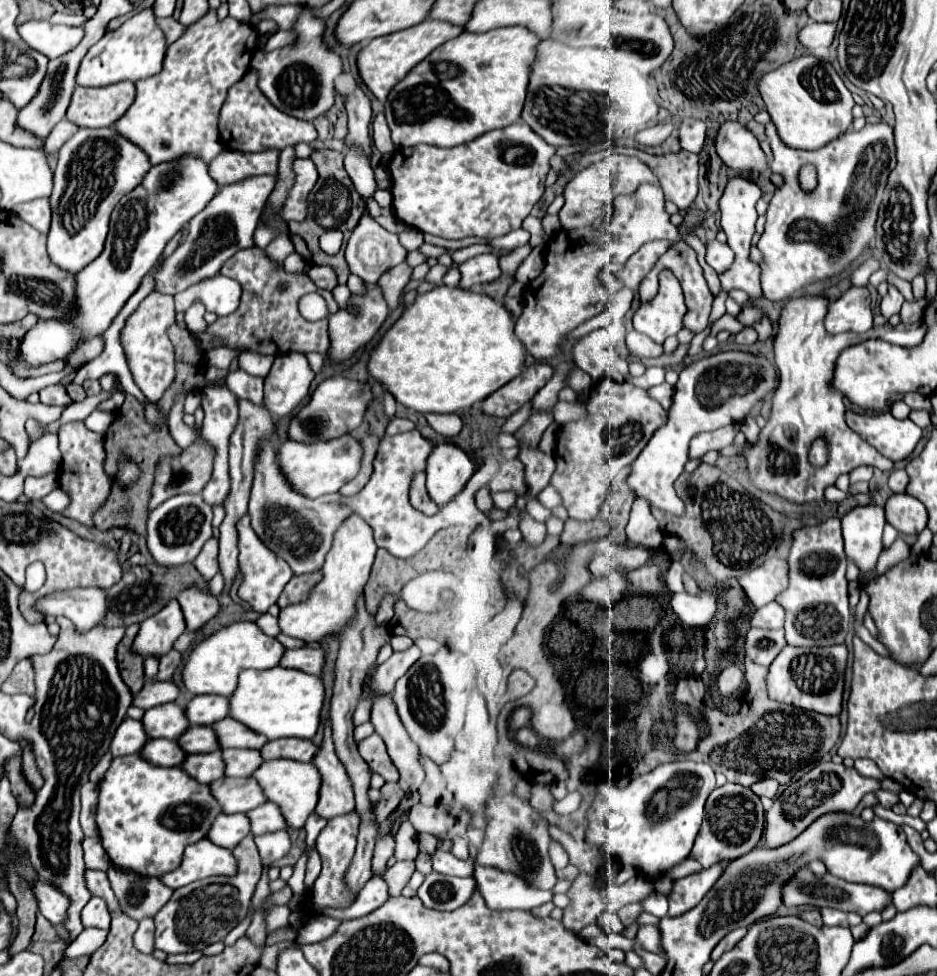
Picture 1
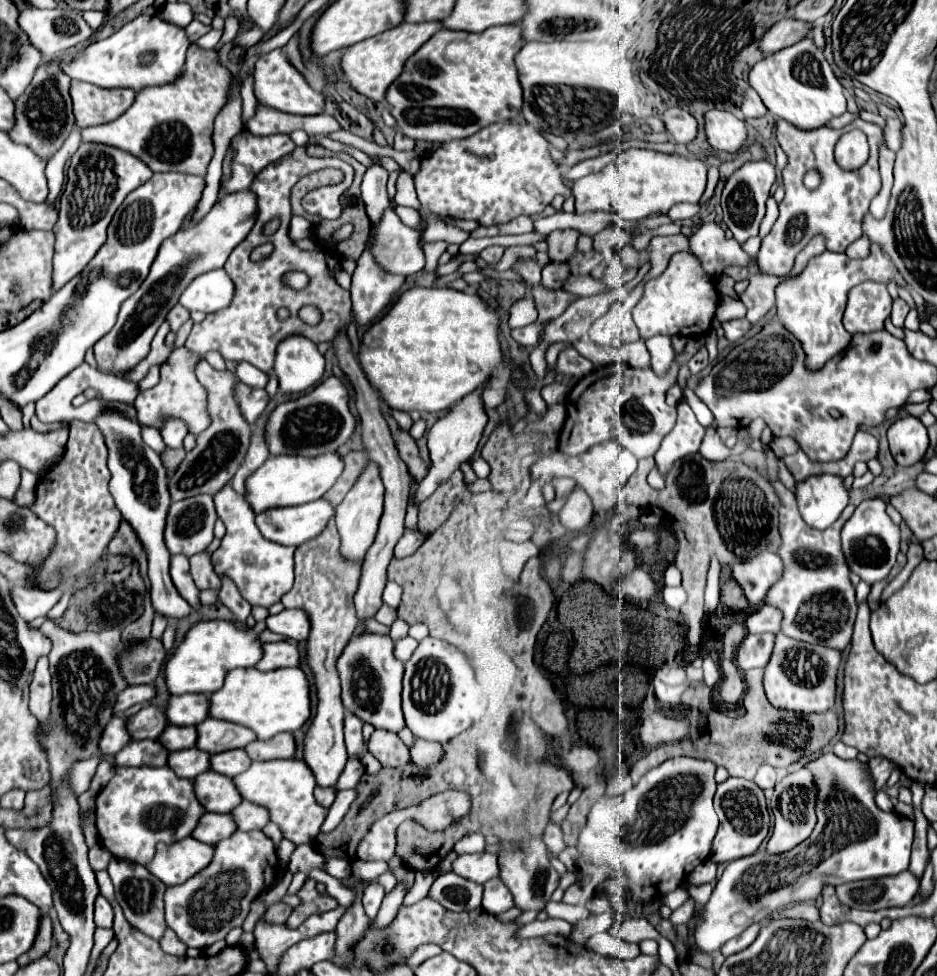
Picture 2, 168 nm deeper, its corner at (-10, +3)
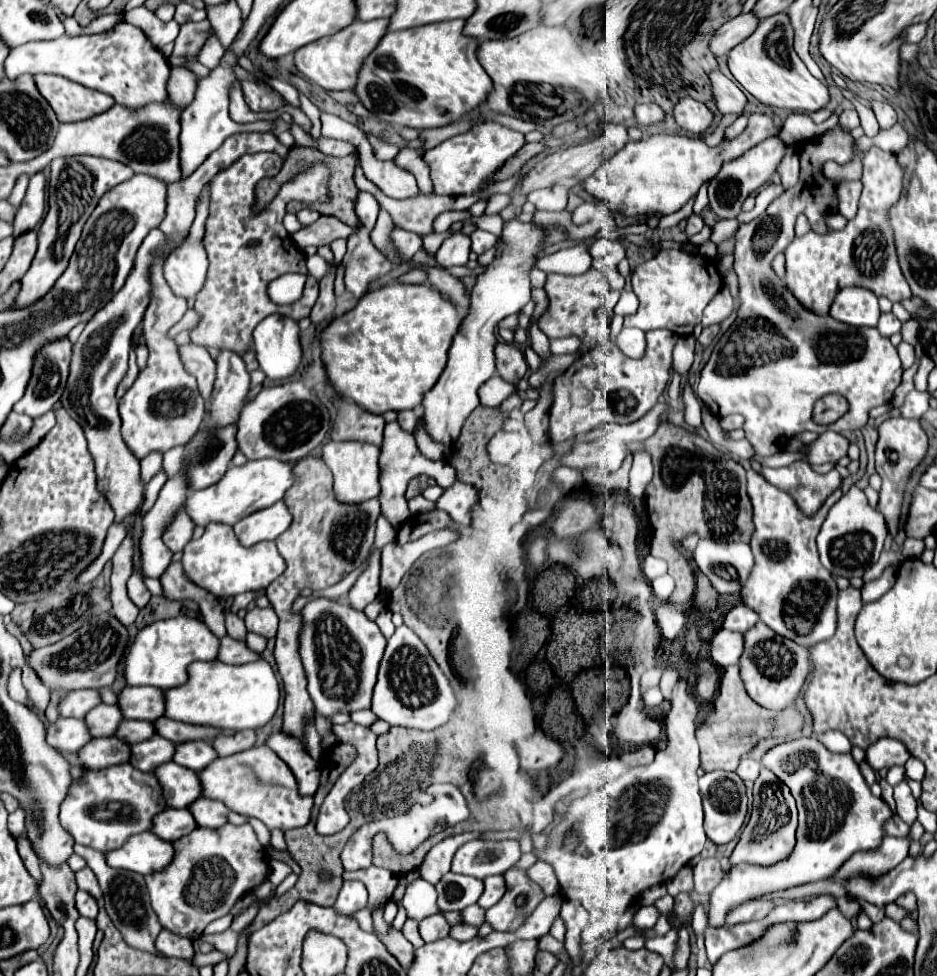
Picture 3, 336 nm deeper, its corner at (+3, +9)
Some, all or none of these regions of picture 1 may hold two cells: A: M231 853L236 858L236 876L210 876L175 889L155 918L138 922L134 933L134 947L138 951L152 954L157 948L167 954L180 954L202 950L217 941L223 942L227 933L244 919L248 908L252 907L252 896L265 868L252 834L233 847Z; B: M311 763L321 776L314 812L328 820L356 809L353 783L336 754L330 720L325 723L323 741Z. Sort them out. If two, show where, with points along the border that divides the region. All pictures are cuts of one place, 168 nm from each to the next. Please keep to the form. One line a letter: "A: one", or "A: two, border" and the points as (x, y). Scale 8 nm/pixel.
A: two, border (154, 918), (154, 943), (156, 947)
B: one

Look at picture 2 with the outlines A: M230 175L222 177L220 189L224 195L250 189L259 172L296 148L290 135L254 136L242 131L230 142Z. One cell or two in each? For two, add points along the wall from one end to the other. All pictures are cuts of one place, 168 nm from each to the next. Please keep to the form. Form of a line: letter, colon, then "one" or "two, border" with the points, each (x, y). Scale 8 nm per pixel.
A: one

